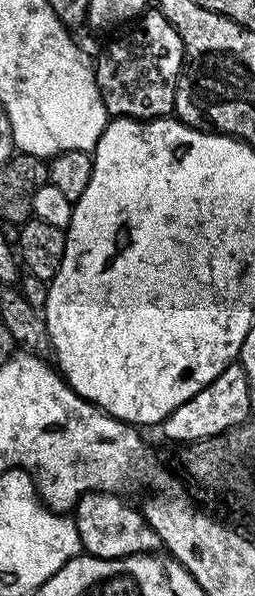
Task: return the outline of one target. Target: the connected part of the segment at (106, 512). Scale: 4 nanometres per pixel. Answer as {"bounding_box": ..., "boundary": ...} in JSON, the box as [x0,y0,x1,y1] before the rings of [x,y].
{"bounding_box":[72,491,159,559],"boundary":[[[93,491],[79,501],[72,518],[78,526],[85,554],[101,559],[123,559],[129,555],[145,555],[159,550],[159,535],[137,506],[129,507],[118,493]]]}

